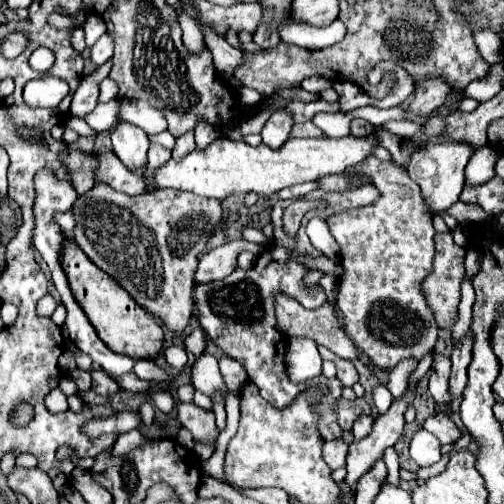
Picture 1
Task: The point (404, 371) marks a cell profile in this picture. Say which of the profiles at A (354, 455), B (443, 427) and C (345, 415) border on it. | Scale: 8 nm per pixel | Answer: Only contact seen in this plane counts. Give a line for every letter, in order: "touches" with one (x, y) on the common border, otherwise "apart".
A: touches (401, 397)
B: apart
C: apart

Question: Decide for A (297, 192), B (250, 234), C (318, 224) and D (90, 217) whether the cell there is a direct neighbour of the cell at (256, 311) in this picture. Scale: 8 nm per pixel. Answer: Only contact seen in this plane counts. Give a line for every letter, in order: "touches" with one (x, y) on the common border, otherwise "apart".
A: touches (287, 198)
B: touches (271, 244)
C: touches (316, 249)
D: touches (193, 295)

